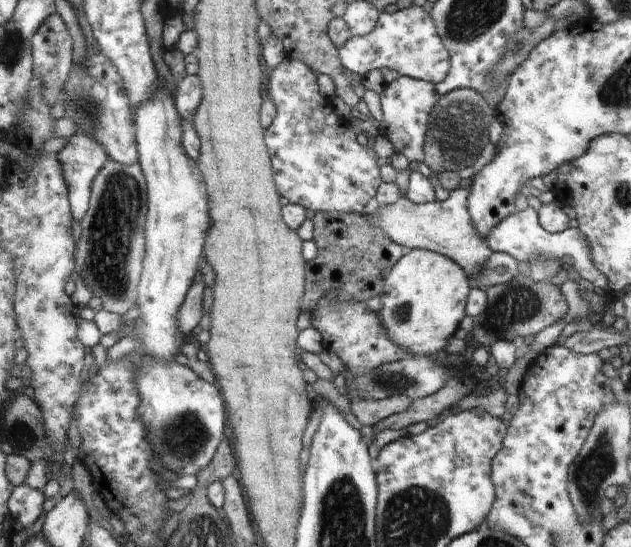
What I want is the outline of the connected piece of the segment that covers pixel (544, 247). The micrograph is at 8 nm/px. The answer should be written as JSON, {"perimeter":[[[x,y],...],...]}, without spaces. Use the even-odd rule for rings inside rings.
{"perimeter":[[[531,206],[523,211],[516,211],[510,217],[502,219],[488,235],[486,235],[488,245],[494,252],[502,252],[519,261],[529,262],[534,257],[544,257],[544,259],[558,259],[572,273],[579,274],[585,283],[590,283],[598,292],[607,293],[608,279],[597,270],[597,266],[590,261],[590,249],[586,238],[582,237],[578,227],[569,227],[560,233],[550,233],[540,222],[540,215]]]}

